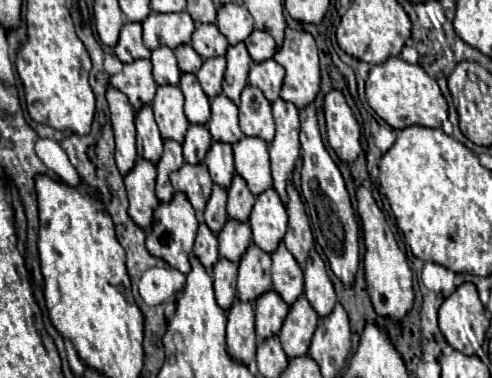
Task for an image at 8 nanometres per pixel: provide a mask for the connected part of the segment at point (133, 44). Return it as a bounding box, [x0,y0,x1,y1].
[113,22,151,62]

